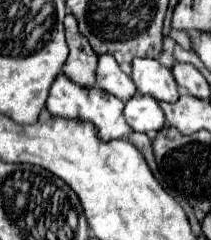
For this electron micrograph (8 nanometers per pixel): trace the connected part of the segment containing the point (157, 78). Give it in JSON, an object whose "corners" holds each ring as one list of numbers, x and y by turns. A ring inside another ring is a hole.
{"corners":[[135,58,131,78,133,78,139,94,147,94,147,96,153,96,155,100,163,100,163,102,177,102,177,98,179,98,179,86,177,86,175,78,157,60]]}

